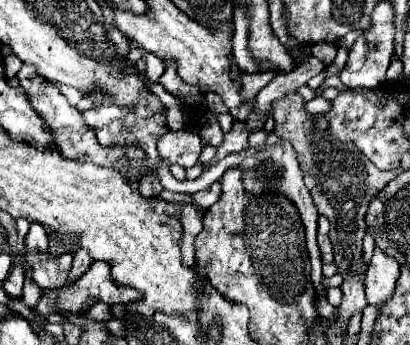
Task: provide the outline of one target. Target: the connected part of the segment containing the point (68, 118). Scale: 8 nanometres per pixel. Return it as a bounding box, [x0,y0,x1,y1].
[18,65,146,181]

